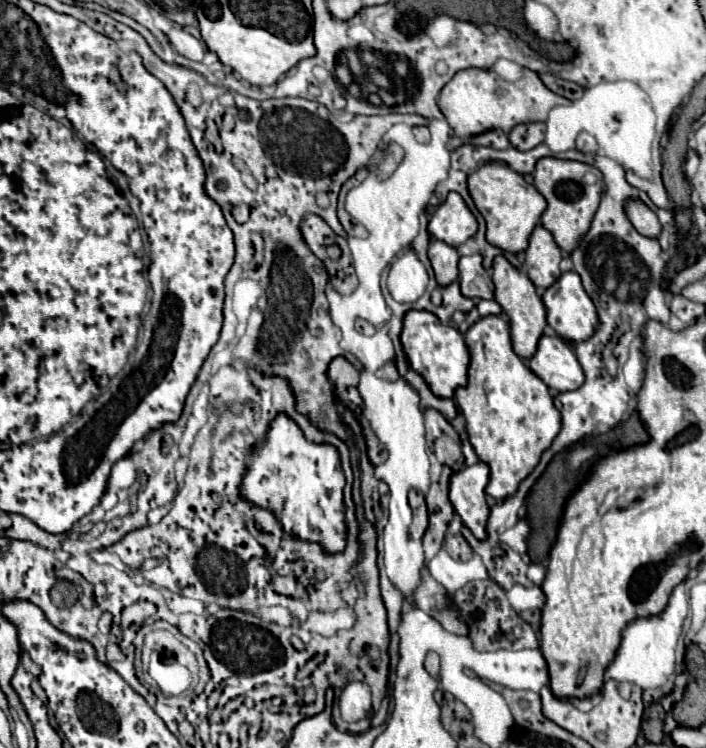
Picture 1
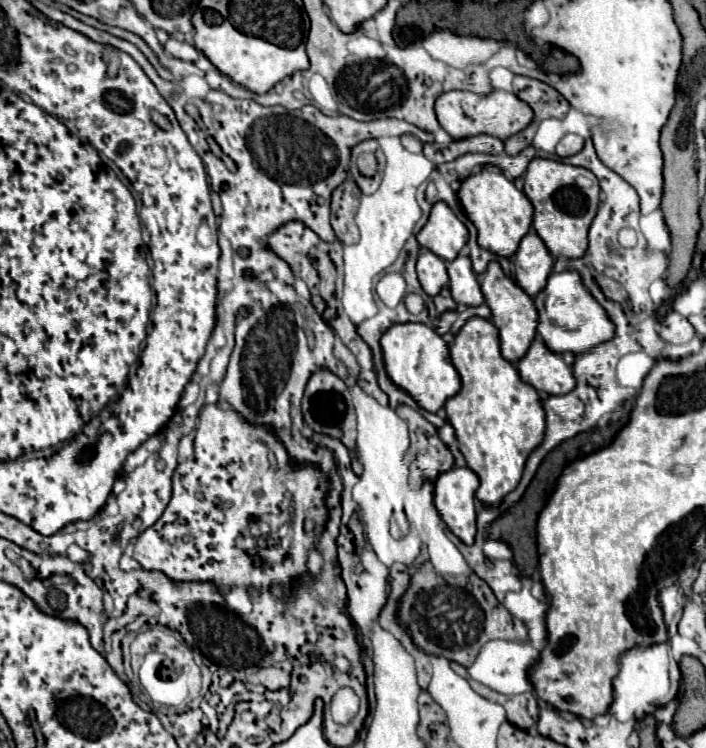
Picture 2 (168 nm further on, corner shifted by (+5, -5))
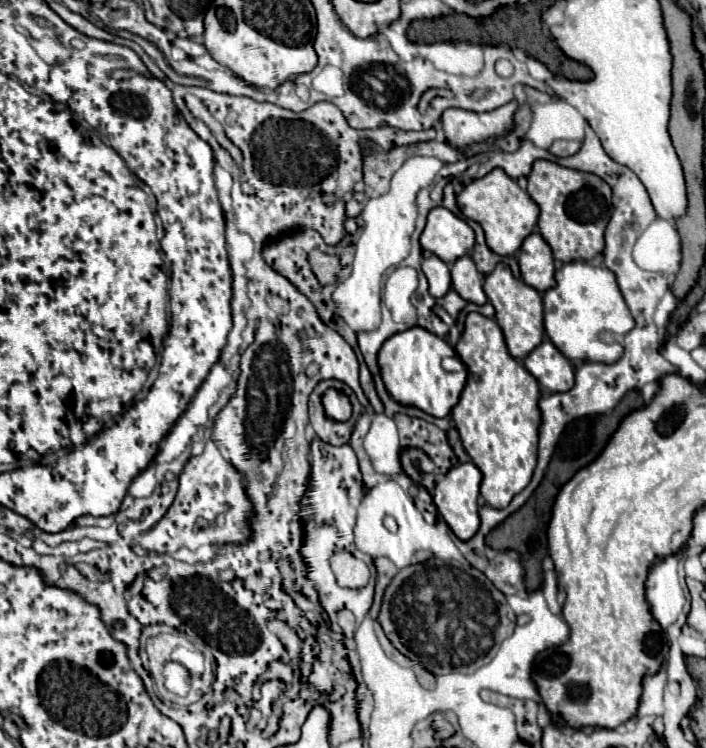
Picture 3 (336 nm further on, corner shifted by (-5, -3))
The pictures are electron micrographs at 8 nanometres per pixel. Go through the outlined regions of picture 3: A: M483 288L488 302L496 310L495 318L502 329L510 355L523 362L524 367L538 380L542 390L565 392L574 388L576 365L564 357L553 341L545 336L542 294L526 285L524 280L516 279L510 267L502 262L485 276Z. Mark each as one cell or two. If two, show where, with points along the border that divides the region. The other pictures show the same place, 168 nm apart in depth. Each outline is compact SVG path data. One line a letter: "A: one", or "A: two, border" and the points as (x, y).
A: two, border (545, 336), (533, 349), (521, 360)

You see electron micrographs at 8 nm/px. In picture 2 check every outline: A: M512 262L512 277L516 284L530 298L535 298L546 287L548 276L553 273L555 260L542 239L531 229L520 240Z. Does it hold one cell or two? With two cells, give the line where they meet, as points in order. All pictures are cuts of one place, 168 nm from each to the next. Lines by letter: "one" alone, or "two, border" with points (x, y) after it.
A: one

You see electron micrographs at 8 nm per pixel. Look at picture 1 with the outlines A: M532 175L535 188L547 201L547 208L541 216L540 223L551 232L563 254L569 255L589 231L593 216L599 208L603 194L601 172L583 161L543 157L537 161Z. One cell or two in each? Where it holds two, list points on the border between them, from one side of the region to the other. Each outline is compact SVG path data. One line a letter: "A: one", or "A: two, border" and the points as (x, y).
A: one

